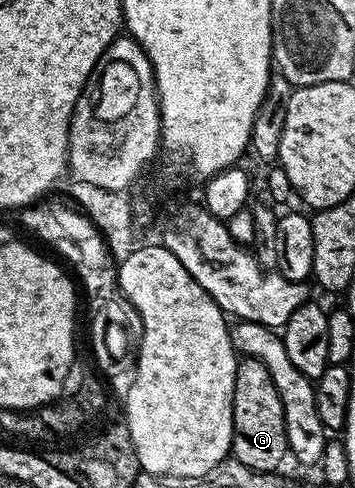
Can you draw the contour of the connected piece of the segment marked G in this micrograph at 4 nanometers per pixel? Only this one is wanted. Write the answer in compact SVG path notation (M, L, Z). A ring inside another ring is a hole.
M244 357L236 363L233 386L234 440L232 457L253 471L276 472L288 457L284 408L268 368L256 358Z

